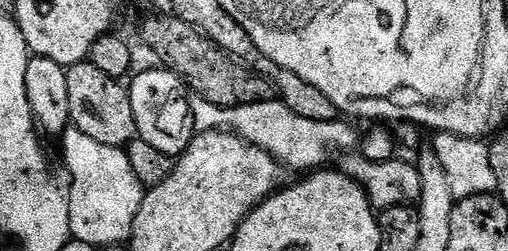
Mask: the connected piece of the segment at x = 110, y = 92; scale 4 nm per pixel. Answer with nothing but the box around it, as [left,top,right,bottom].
[66,60,138,147]

